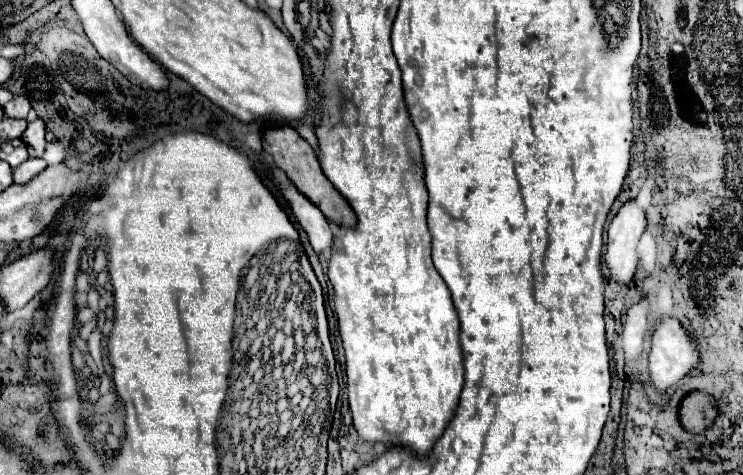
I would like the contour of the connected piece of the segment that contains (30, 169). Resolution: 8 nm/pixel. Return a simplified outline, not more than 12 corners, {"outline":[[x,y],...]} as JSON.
{"outline":[[29,158],[13,170],[13,182],[25,184],[47,162],[43,158]]}

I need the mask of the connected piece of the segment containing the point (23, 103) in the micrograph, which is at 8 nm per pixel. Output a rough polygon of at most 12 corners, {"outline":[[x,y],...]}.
{"outline":[[23,94],[3,106],[11,118],[27,118],[31,110]]}

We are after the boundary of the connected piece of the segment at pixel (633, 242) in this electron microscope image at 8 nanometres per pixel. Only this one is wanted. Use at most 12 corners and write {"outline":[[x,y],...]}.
{"outline":[[627,202],[607,230],[611,280],[629,286],[645,212]]}

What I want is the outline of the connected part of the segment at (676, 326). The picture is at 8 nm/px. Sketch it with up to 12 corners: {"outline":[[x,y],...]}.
{"outline":[[677,318],[655,324],[649,380],[659,394],[695,366],[699,350]]}

